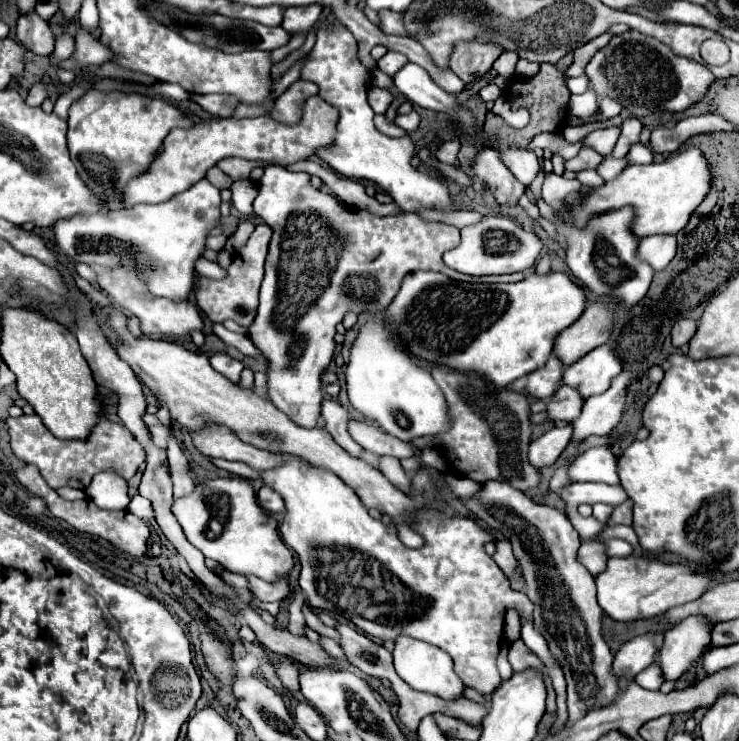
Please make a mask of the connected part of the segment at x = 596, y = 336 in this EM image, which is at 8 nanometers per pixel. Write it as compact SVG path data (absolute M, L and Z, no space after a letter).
M591 303L583 315L555 337L553 355L563 367L573 365L577 359L603 345L611 335L611 311L603 303Z

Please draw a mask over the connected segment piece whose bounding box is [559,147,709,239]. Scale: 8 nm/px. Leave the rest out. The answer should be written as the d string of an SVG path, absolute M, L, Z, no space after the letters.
M691 147L683 153L671 155L663 163L649 165L627 165L615 179L603 183L601 187L593 187L581 199L573 199L575 205L563 201L559 215L561 221L567 221L575 227L585 227L595 215L603 215L609 211L617 211L621 207L633 209L631 231L635 237L643 239L647 235L675 235L679 233L695 207L703 201L709 191L709 167L705 157L697 147Z

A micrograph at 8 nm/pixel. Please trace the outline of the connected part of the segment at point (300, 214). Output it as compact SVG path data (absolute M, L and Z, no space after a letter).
M267 167L257 187L259 195L253 203L253 211L273 229L273 237L269 243L265 277L259 291L259 309L253 325L249 327L249 337L269 361L267 377L271 403L291 417L291 421L295 421L299 427L311 429L317 425L317 415L323 401L319 373L331 363L335 355L335 325L343 321L345 313L381 313L397 295L403 277L413 271L437 271L455 281L473 281L475 277L455 273L443 265L441 255L447 249L459 245L457 227L445 223L427 223L415 213L379 217L367 209L351 211L333 195L313 189L309 185L307 173L291 173L283 167Z

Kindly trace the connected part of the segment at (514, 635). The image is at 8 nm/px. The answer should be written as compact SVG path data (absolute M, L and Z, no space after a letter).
M509 609L505 613L505 639L511 639L511 641L519 639L519 629L521 629L519 617L517 617L517 613L513 609Z

